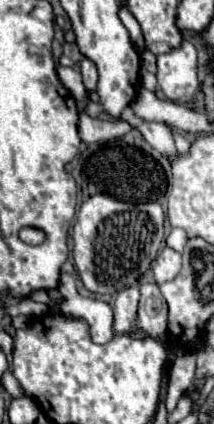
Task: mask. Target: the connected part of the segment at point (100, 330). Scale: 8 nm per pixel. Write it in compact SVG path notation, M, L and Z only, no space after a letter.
M61 273L61 283L59 291L65 297L65 301L57 307L67 317L77 317L89 325L89 335L95 343L103 345L113 339L113 311L109 303L99 301L99 299L89 299L81 297L75 289L75 275Z

